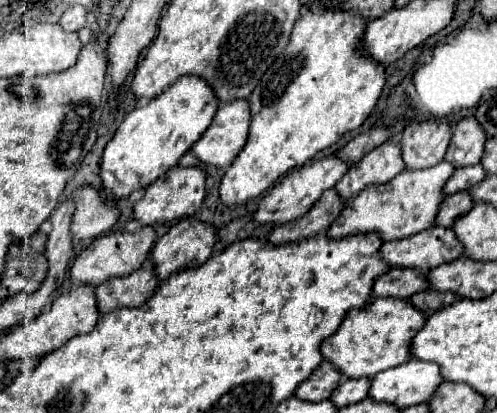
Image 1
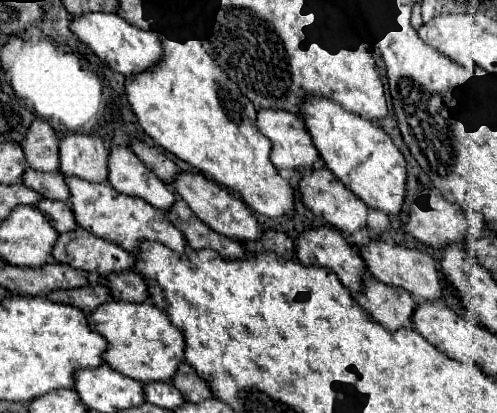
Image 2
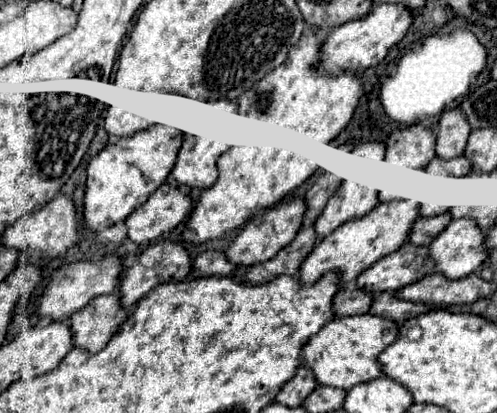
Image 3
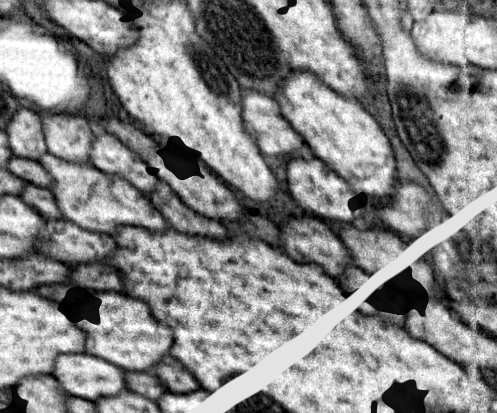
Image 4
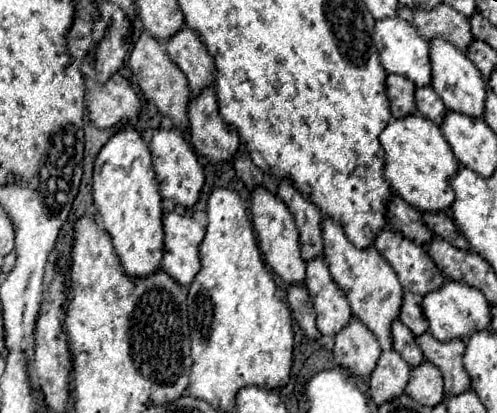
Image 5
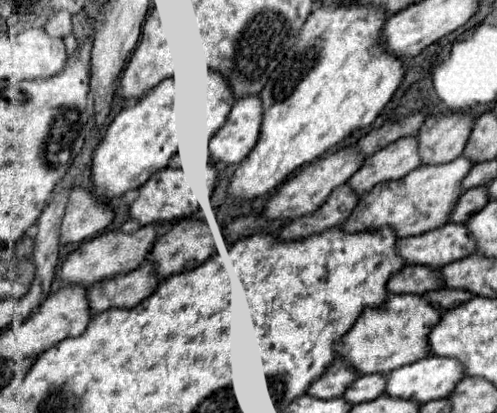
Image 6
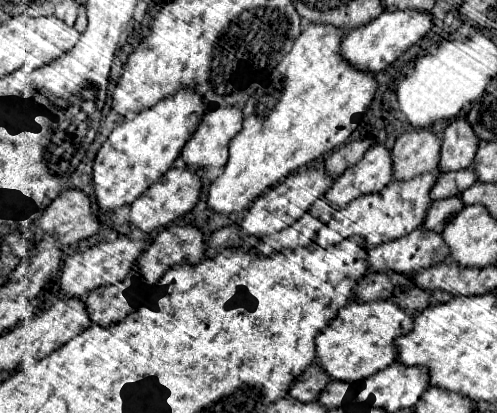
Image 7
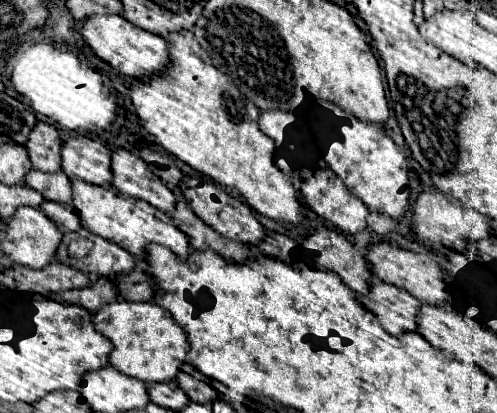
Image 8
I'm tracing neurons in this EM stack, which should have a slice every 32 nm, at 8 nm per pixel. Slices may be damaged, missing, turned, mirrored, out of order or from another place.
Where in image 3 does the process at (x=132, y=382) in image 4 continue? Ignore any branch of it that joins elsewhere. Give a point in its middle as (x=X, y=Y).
(x=324, y=399)

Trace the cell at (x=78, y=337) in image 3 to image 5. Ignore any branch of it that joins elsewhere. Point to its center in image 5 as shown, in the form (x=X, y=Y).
(x=185, y=49)

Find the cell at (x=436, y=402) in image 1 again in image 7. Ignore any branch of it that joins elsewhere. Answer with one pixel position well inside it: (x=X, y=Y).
(x=437, y=411)

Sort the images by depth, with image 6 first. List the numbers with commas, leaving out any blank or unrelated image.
6, 1, 4, 5, 7, 2, 8, 3

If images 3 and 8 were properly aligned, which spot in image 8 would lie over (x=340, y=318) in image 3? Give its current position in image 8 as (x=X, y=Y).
(x=154, y=304)

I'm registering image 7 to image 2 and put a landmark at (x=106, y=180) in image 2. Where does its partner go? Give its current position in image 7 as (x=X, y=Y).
(x=390, y=180)

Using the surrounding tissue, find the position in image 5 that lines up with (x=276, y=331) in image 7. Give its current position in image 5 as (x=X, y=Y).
(x=340, y=119)

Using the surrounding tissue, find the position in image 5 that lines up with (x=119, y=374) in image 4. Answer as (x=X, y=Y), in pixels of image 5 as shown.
(x=448, y=130)

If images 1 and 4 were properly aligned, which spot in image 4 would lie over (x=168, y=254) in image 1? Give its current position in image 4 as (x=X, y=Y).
(x=326, y=251)

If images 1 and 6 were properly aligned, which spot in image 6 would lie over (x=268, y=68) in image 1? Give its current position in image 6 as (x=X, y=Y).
(x=279, y=66)

